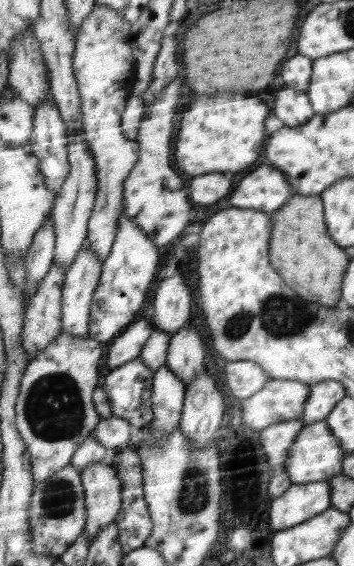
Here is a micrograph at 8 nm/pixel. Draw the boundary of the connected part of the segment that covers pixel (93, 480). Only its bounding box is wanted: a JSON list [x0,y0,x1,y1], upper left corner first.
[81,460,122,542]

